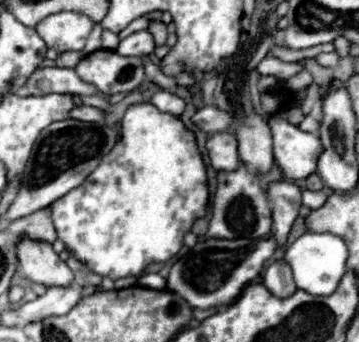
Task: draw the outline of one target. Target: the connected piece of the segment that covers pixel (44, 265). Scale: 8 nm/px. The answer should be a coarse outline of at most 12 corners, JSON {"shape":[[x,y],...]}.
{"shape":[[17,244],[21,274],[43,286],[69,286],[73,272],[51,244]]}

